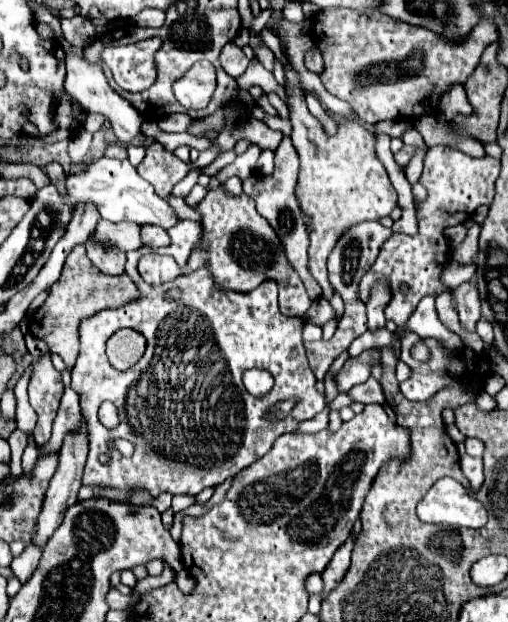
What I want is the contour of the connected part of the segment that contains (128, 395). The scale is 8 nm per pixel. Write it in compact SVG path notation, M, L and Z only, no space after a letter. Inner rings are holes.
M142 247L128 251L126 273L138 285L140 299L130 301L118 309L102 309L94 317L86 317L80 325L80 353L71 372L71 388L78 393L81 411L90 429L90 453L84 469L84 485L102 485L112 491L98 497L108 497L114 501L128 501L134 489L148 489L152 497L170 491L198 495L210 485L220 485L224 479L234 477L244 467L252 465L264 457L274 439L282 433L292 433L298 421L312 419L324 409L324 397L316 389L316 377L308 365L308 357L302 345L302 319L286 317L278 309L278 283L266 281L258 289L248 293L220 289L206 269L180 275L164 285L148 285L138 273L138 259L152 249ZM172 287L182 289L182 299L166 303L164 293ZM121 328L130 328L142 333L148 341L144 357L128 371L118 371L110 365L106 357L106 341ZM246 369L266 369L274 377L274 387L262 395L254 397L242 385L242 373ZM278 399L298 399L294 409L276 425L262 421L264 411ZM102 401L112 401L118 407L120 425L116 429L106 429L98 421L98 407ZM122 437L134 445L134 455L130 459L122 457L118 451L108 447L108 439ZM98 455L110 455L110 461L102 465Z

